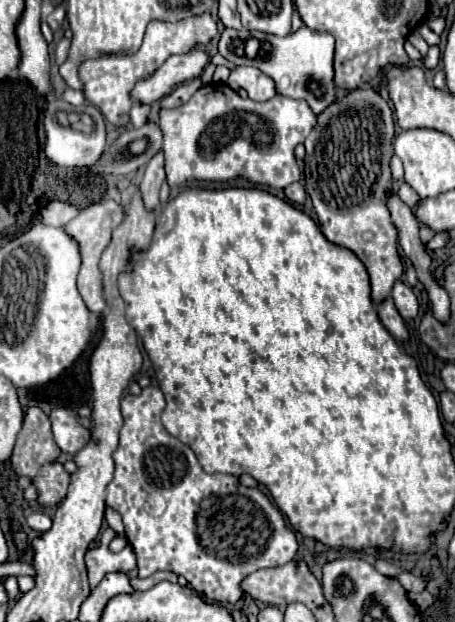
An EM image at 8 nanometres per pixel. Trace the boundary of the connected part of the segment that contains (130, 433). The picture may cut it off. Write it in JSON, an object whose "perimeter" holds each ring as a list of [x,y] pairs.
{"perimeter":[[[148,386],[142,390],[140,396],[124,396],[122,400],[122,416],[124,416],[124,426],[120,430],[120,444],[114,452],[114,462],[116,462],[116,470],[114,470],[114,478],[112,482],[108,484],[106,488],[106,504],[112,506],[114,510],[118,510],[122,514],[122,520],[124,520],[124,530],[126,530],[126,538],[128,538],[128,544],[132,546],[134,554],[136,554],[136,560],[138,560],[138,578],[148,578],[152,576],[154,572],[158,570],[170,570],[178,576],[184,576],[188,580],[188,584],[198,592],[202,594],[206,600],[212,600],[212,602],[220,602],[220,604],[234,604],[238,602],[242,596],[244,596],[244,590],[240,588],[242,580],[248,578],[252,572],[260,570],[260,568],[274,568],[274,566],[284,566],[288,564],[294,556],[296,556],[296,550],[298,550],[298,542],[296,542],[296,536],[294,532],[286,526],[284,522],[284,516],[280,514],[280,510],[264,496],[264,492],[260,492],[258,488],[246,488],[238,482],[236,476],[230,476],[230,474],[208,474],[202,470],[202,466],[198,464],[196,460],[196,454],[192,452],[192,448],[188,448],[186,444],[182,444],[178,438],[174,438],[172,434],[168,434],[160,422],[160,414],[166,406],[166,400],[164,400],[164,394],[158,386]]]}

